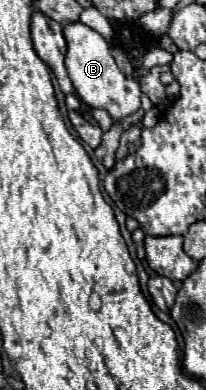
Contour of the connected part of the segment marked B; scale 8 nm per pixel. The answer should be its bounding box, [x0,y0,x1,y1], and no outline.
[62,22,142,122]

